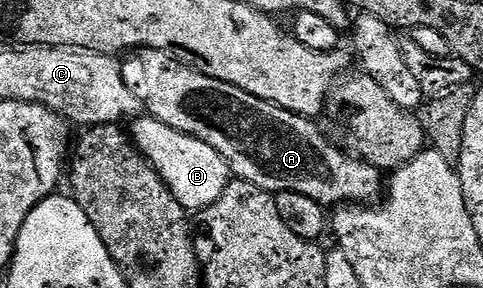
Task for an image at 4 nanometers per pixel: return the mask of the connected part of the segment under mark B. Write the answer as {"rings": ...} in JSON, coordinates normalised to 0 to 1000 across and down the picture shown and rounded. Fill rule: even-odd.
{"rings":[[[282,406],[271,417],[269,465],[284,510],[315,556],[331,611],[348,639],[366,698],[391,740],[422,733],[472,649],[476,597],[472,566],[427,490],[410,490],[410,476],[377,462],[333,413],[313,406]],[[300,410],[300,413],[298,413]],[[273,438],[273,441],[271,441]]]}

